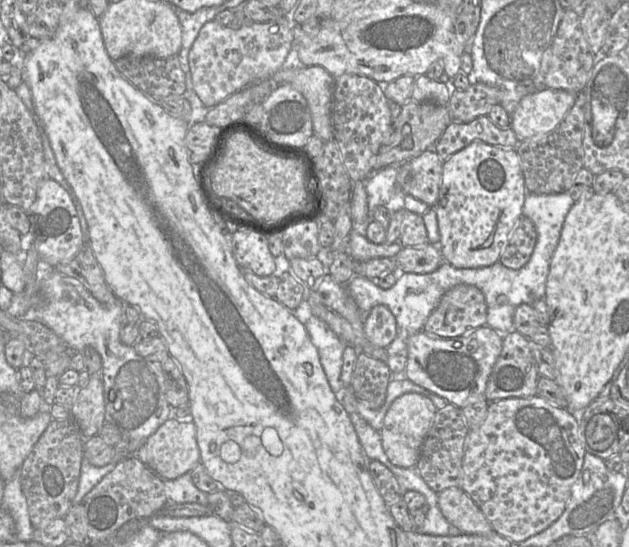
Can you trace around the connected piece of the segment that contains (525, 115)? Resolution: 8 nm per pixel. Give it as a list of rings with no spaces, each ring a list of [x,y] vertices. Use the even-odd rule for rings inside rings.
[[[549,88],[530,93],[512,113],[510,127],[519,141],[548,134],[563,121],[576,98],[577,94]]]

